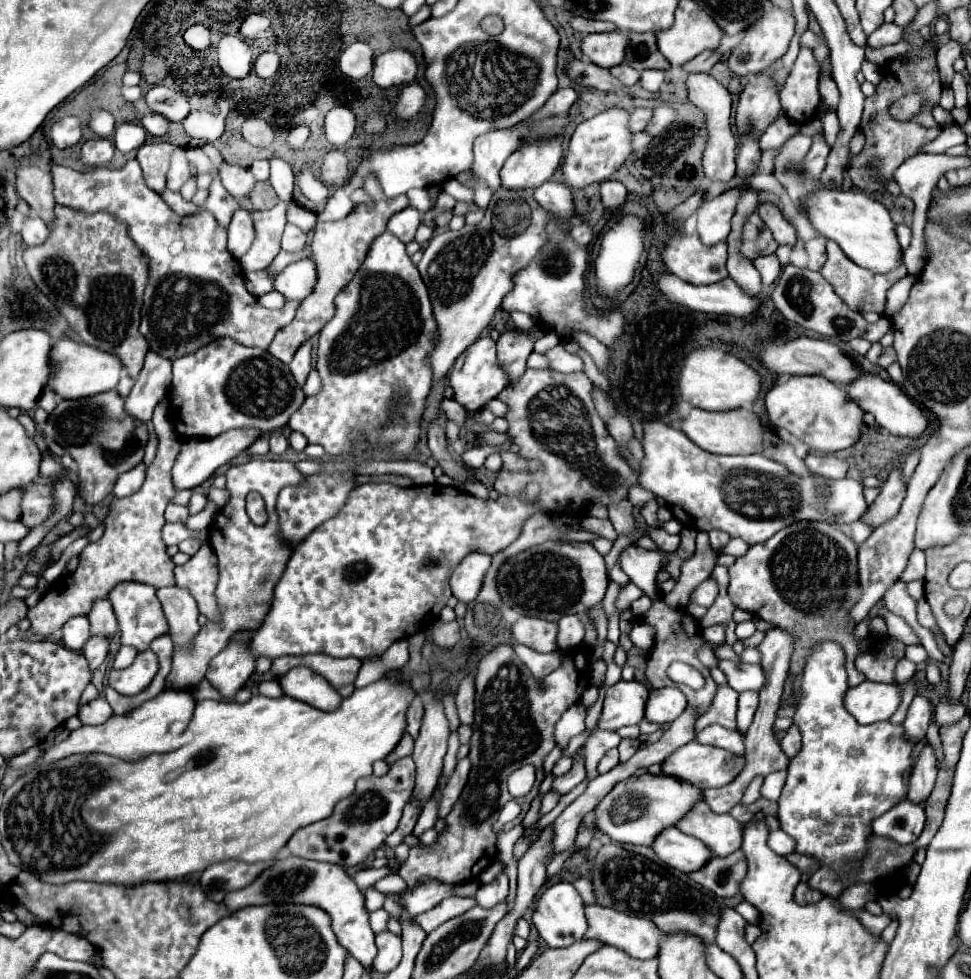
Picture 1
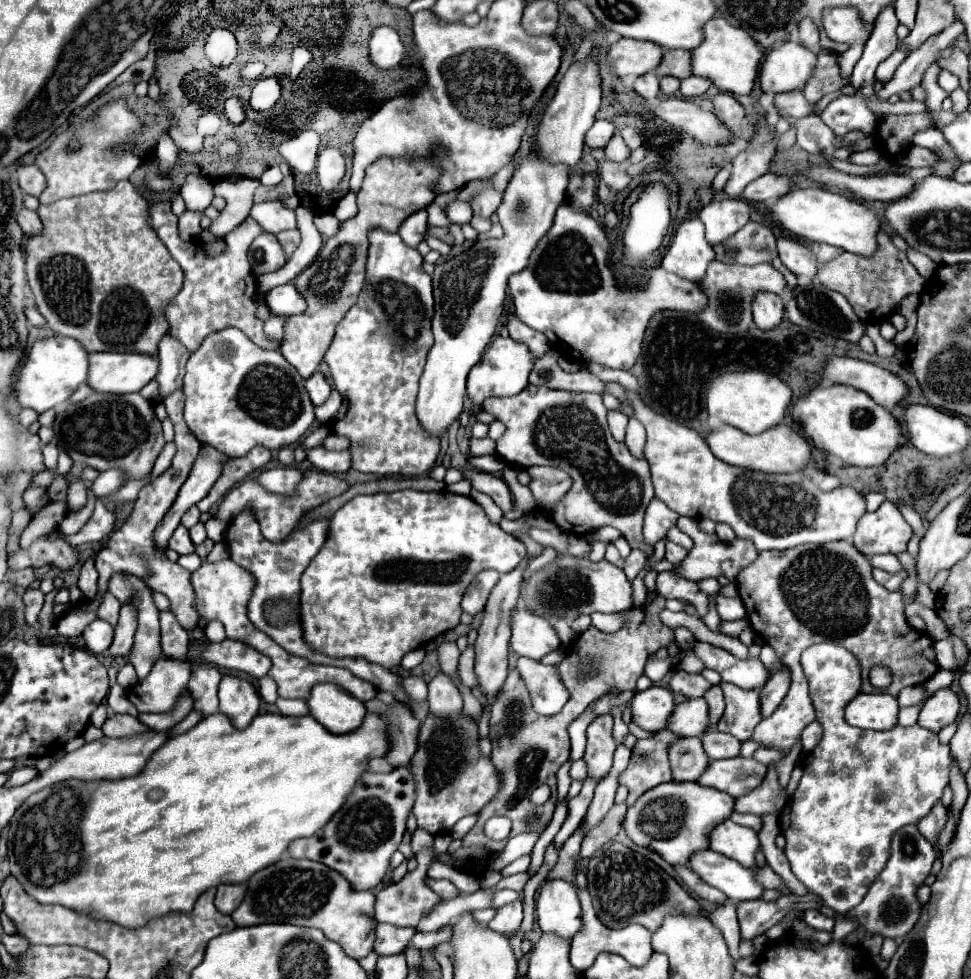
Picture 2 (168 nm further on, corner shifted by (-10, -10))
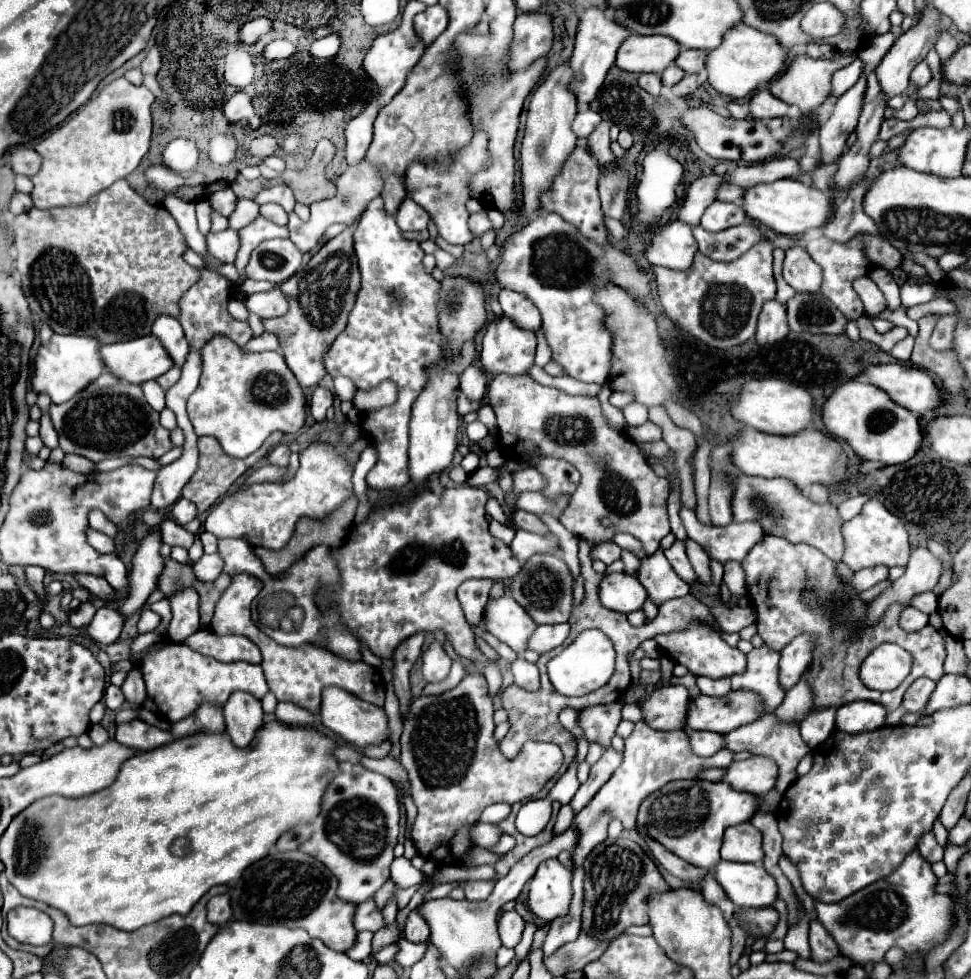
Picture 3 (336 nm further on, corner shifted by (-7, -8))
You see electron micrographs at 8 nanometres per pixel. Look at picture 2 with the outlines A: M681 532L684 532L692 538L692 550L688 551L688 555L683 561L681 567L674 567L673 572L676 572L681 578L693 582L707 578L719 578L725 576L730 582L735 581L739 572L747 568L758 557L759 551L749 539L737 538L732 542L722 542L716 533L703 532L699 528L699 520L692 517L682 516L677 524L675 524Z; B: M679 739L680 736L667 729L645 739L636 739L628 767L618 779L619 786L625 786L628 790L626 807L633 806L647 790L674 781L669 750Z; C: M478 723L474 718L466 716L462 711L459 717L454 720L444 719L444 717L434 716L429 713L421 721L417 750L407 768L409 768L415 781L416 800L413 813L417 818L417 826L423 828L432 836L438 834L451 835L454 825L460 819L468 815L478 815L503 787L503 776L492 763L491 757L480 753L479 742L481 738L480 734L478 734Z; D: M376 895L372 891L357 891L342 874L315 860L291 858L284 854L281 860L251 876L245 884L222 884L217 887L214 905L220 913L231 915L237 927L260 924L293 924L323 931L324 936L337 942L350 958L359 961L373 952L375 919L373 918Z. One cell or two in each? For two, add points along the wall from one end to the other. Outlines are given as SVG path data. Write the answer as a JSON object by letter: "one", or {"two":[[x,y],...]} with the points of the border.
{"A":"one","B":"one","C":"one","D":{"two":[[244,884],[246,891],[239,904],[231,912],[231,915]]}}

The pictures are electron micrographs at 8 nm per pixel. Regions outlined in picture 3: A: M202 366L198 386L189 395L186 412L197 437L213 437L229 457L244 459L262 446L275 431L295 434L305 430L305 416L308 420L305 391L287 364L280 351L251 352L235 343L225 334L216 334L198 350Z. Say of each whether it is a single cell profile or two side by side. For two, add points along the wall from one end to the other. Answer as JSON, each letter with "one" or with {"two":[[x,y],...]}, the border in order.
{"A":"one"}

